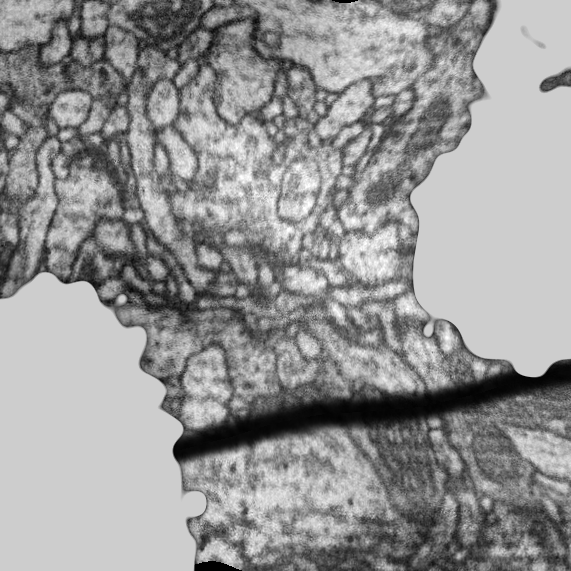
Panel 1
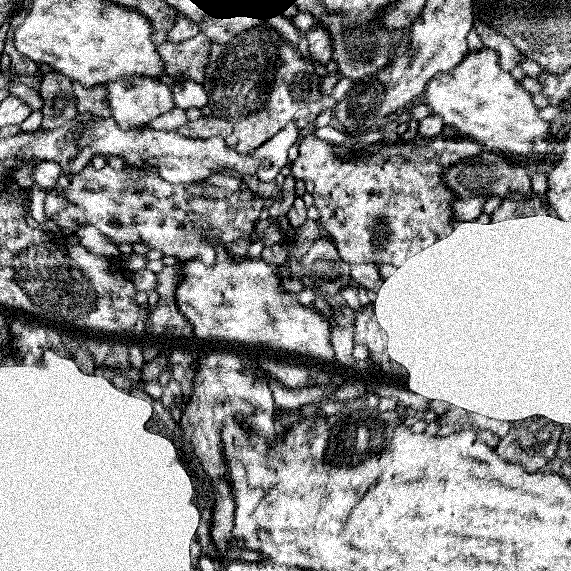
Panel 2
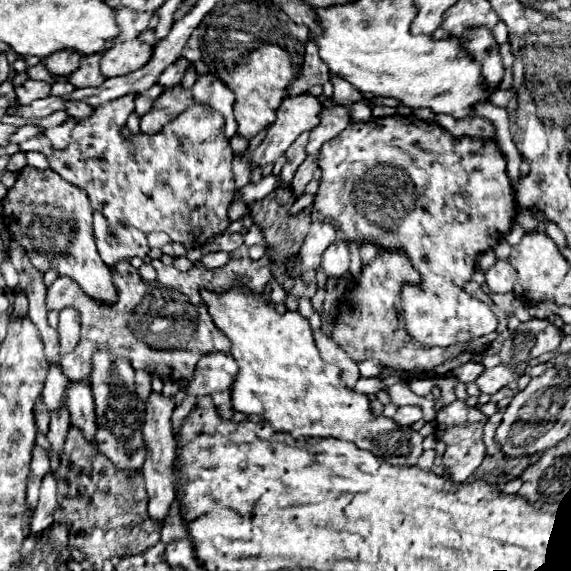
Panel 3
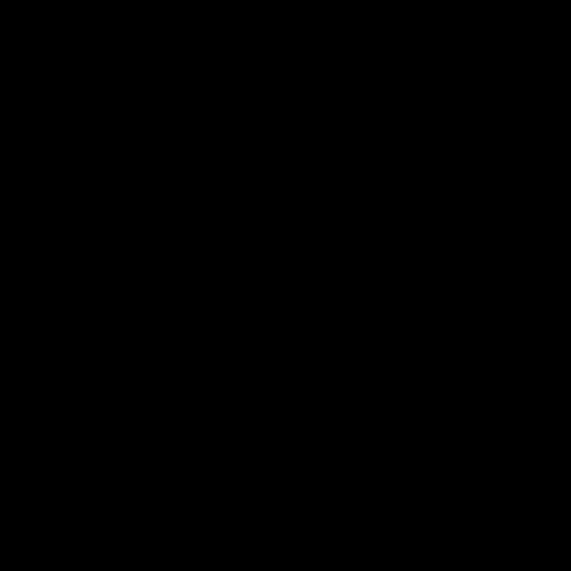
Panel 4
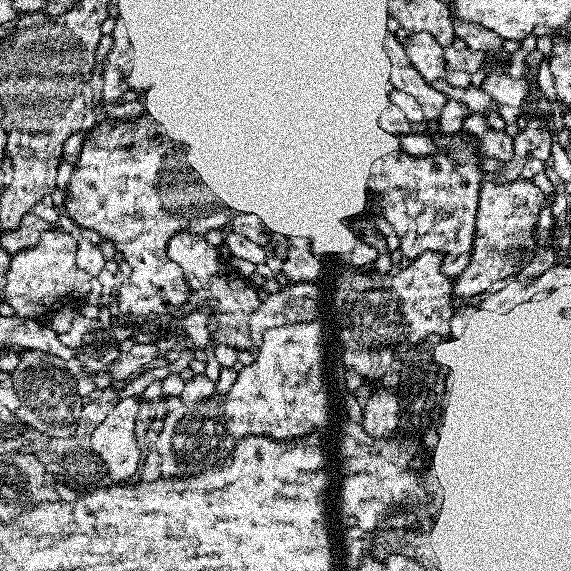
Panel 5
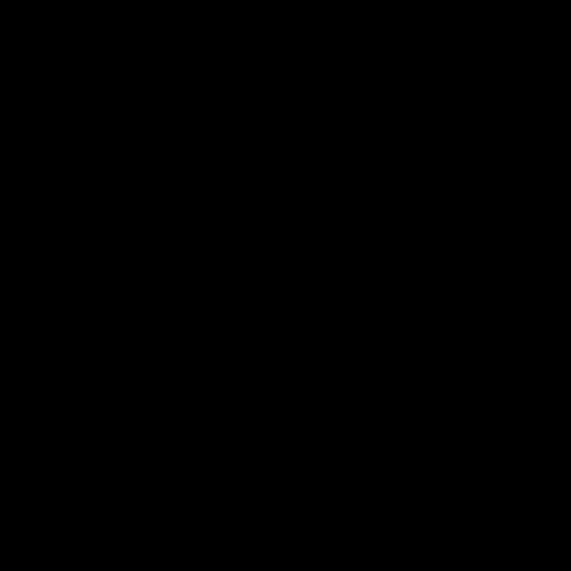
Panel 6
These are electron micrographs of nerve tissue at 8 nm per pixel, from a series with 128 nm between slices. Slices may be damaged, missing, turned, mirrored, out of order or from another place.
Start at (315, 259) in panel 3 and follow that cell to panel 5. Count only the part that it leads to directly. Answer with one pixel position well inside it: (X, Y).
(248, 225)

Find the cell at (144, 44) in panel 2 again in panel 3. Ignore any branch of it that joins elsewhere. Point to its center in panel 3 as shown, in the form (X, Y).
(37, 14)

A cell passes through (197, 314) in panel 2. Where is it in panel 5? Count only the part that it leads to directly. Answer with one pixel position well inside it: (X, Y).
(304, 380)

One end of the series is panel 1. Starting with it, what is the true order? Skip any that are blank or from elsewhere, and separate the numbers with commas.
1, 5, 3, 2

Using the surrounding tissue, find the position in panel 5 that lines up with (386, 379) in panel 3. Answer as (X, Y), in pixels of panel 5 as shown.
(218, 349)

